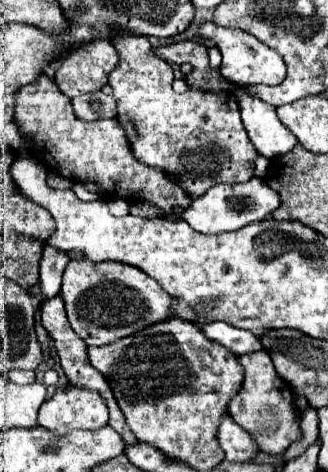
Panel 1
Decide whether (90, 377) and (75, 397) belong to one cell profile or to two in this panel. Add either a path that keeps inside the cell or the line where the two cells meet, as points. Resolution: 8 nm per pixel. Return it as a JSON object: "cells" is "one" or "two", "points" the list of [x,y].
{"cells":"two","points":[[69,383],[73,386],[87,387],[91,388],[91,390],[96,390],[105,399],[110,414],[110,420],[108,425]]}

